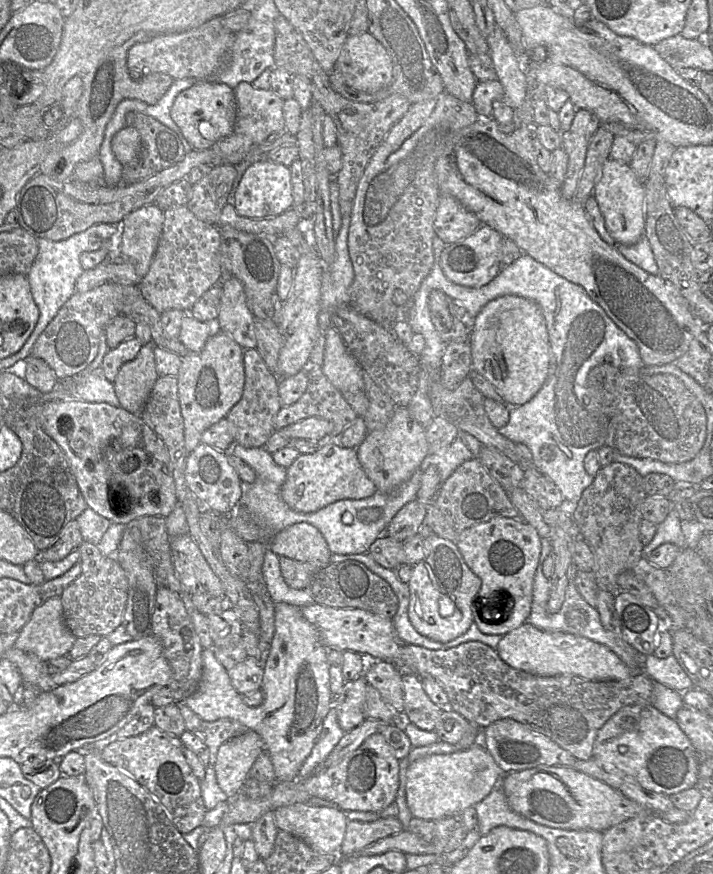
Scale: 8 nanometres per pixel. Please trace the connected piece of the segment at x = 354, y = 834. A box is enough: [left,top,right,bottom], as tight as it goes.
[339,817,404,857]

